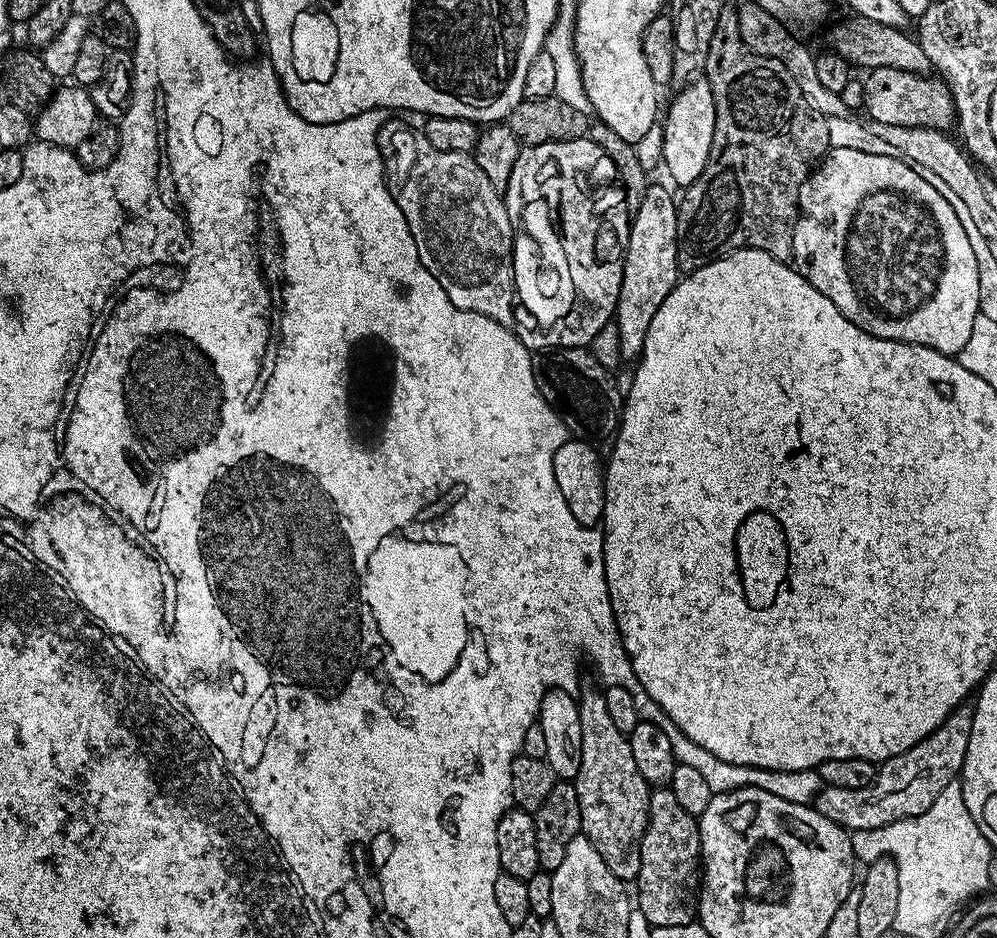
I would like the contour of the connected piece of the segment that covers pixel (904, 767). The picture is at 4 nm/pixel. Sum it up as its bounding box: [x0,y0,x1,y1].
[814,702,973,832]

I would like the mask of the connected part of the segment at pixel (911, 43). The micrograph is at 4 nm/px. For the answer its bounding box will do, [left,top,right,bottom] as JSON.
[828,14,933,74]

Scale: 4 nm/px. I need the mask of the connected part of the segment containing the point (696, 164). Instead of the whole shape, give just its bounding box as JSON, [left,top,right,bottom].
[662,78,716,186]

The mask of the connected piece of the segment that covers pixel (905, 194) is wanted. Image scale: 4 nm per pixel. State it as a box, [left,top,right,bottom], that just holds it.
[791,147,980,356]

